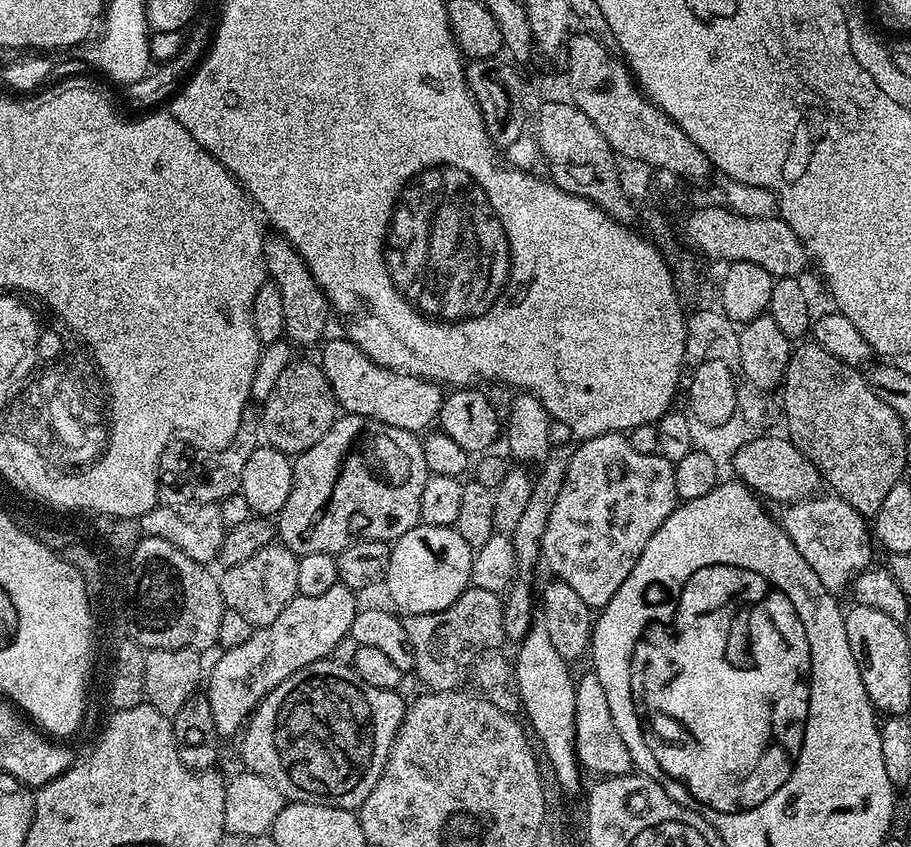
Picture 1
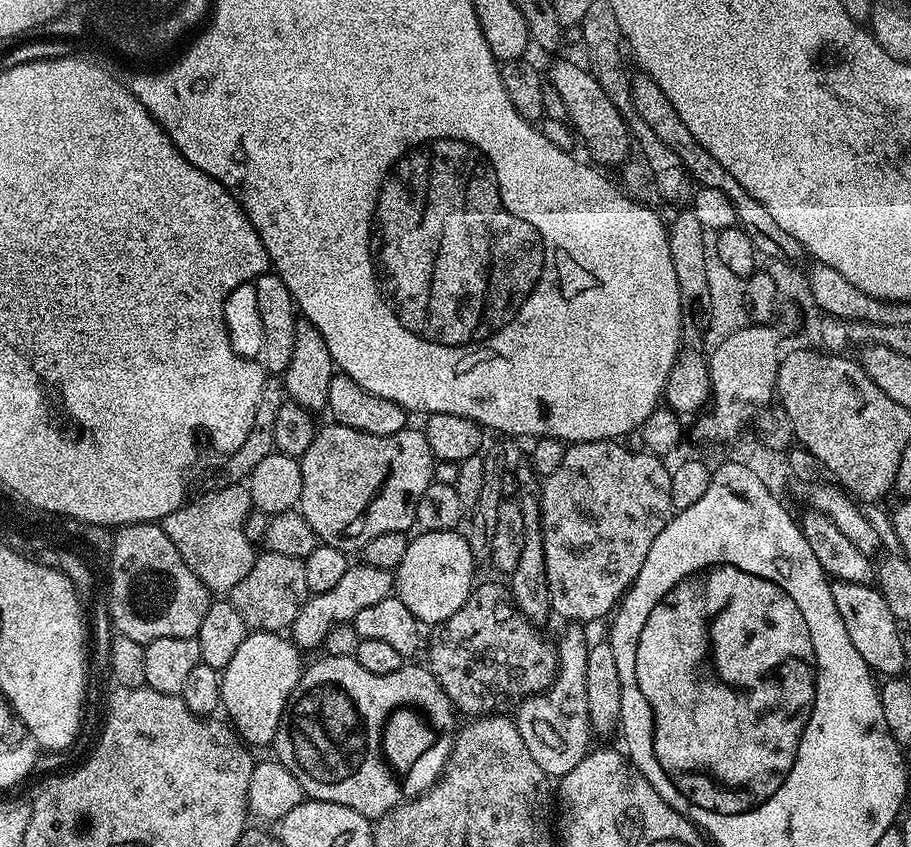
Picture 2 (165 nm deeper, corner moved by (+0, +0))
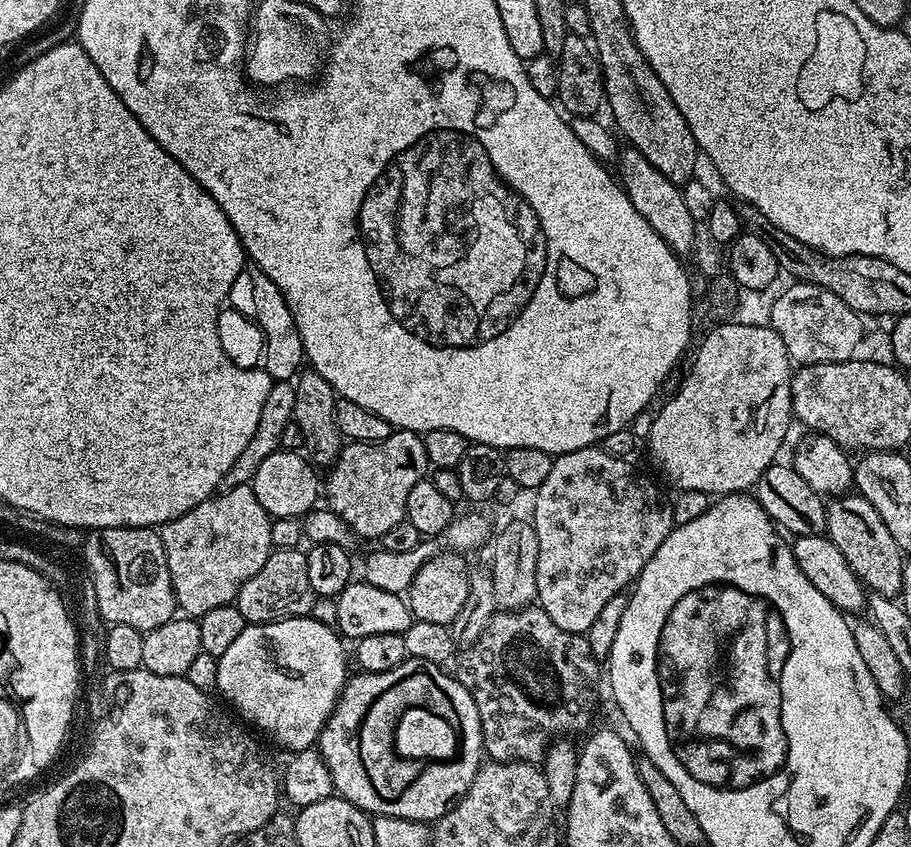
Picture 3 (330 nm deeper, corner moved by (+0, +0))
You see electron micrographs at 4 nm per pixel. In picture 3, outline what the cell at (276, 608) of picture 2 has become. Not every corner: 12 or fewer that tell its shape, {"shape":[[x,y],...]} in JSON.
{"shape":[[277,548],[242,582],[248,624],[309,615],[305,553]]}

